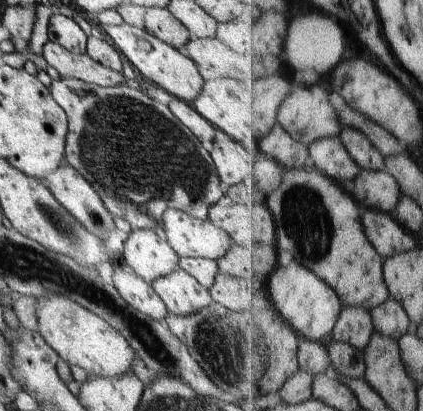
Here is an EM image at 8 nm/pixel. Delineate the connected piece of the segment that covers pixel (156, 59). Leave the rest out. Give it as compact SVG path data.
M127 22L118 26L103 28L107 35L113 39L112 43L115 43L115 47L129 59L139 77L157 85L158 88L162 87L171 96L178 97L190 105L202 92L205 79L189 55L183 55L178 49L156 38L147 30L139 29Z

